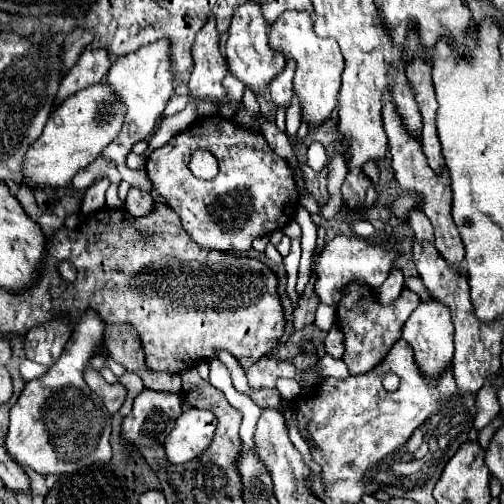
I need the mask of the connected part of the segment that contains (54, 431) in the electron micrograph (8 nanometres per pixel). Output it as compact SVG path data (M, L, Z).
M85 310L73 324L73 334L63 348L61 358L47 374L27 382L9 414L9 432L5 448L19 466L29 466L37 474L65 474L87 466L89 462L111 460L111 414L105 404L83 380L85 362L93 356L103 338L103 322L95 310Z

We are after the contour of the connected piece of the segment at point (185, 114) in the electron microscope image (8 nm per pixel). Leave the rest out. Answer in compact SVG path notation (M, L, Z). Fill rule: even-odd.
M189 102L189 104L185 106L185 110L181 110L179 114L163 118L163 120L161 120L161 126L157 128L157 132L149 138L149 150L145 152L145 156L151 154L153 150L161 148L161 146L163 146L167 140L171 140L177 132L181 132L183 128L187 128L195 118L197 118L197 108L195 108L195 104L191 106L191 102Z

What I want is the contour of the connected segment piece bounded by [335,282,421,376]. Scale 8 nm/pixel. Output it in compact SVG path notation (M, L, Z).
M351 282L349 286L345 286L335 314L337 314L337 328L345 336L343 362L347 364L347 368L353 376L365 374L383 362L383 358L389 354L393 344L401 338L401 328L407 322L407 318L411 316L411 312L417 308L419 302L421 302L419 296L415 292L411 292L409 288L403 288L399 298L393 300L391 304L381 304L375 298L373 288L369 288L365 284L357 284L357 282Z

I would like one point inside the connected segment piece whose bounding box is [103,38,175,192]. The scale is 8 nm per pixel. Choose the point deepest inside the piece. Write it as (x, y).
(144, 79)

